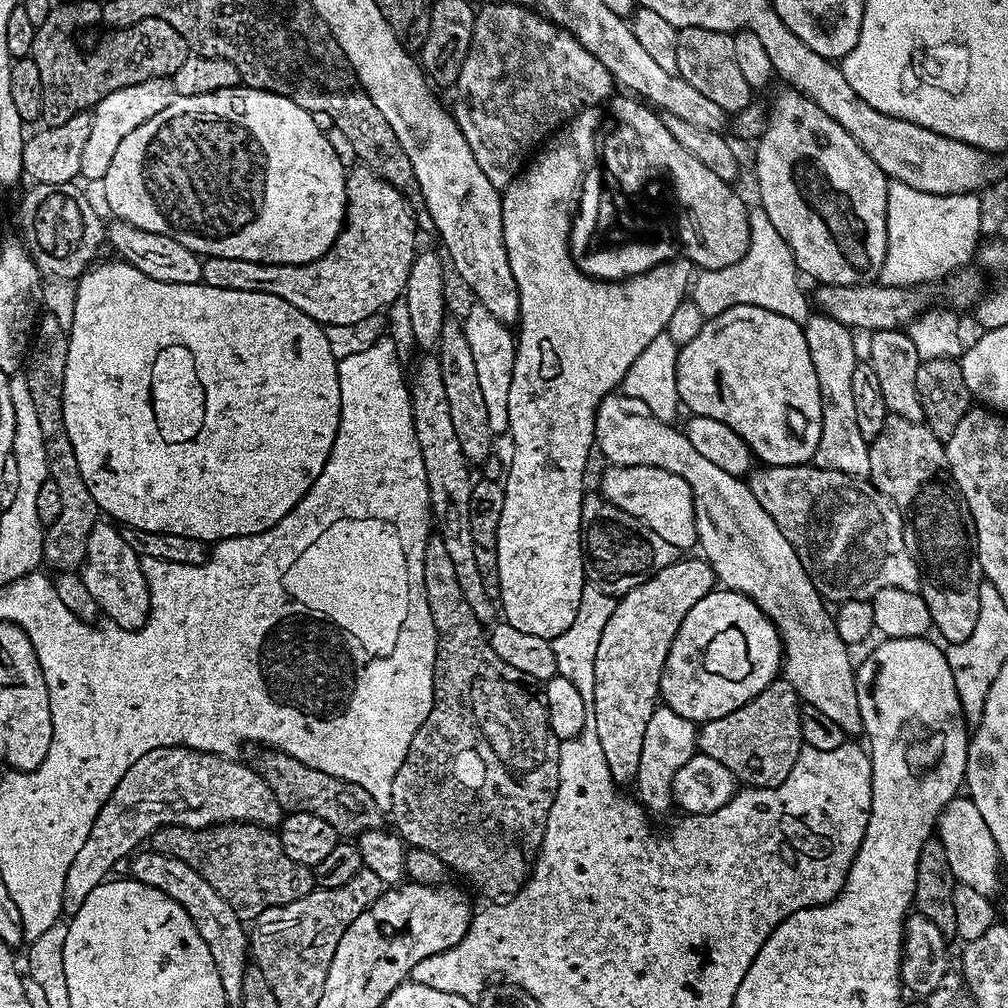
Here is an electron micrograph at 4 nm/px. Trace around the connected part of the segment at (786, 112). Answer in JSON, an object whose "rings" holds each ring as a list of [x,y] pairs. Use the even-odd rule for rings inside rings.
{"rings":[[[783,91],[777,94],[776,101],[771,101],[767,128],[754,144],[759,207],[766,210],[774,230],[790,246],[797,269],[816,280],[817,285],[854,286],[879,281],[882,262],[886,262],[888,177],[826,110],[800,92]]]}

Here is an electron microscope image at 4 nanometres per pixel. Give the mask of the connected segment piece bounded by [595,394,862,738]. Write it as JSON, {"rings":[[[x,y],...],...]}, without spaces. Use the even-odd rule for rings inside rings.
{"rings":[[[613,394],[608,396],[605,400],[601,400],[598,410],[596,411],[596,442],[595,447],[598,452],[608,459],[609,465],[621,464],[622,466],[634,466],[635,464],[647,464],[648,466],[659,466],[662,470],[670,470],[670,474],[678,474],[678,478],[686,478],[686,482],[690,486],[692,491],[692,497],[694,498],[694,514],[696,515],[696,534],[698,537],[698,548],[701,552],[703,559],[707,560],[712,565],[717,581],[729,592],[741,592],[746,598],[754,600],[756,604],[769,616],[772,620],[772,624],[778,631],[780,631],[780,643],[782,645],[783,660],[782,660],[782,676],[783,679],[790,682],[790,686],[794,686],[794,690],[802,697],[804,704],[814,706],[814,710],[822,710],[822,714],[827,714],[832,721],[838,722],[838,726],[844,728],[844,735],[848,738],[856,738],[861,735],[862,729],[860,726],[860,711],[858,710],[858,698],[854,694],[854,660],[848,656],[844,656],[846,652],[846,646],[836,638],[836,626],[835,623],[830,622],[830,612],[826,609],[820,608],[822,605],[822,597],[820,592],[812,587],[812,580],[805,573],[802,562],[797,560],[794,554],[794,546],[790,546],[786,542],[786,538],[781,536],[778,530],[778,522],[774,522],[770,518],[770,514],[766,514],[762,510],[762,506],[756,504],[754,494],[748,488],[747,483],[741,477],[735,476],[734,474],[726,474],[719,466],[714,466],[714,462],[710,462],[707,458],[702,458],[698,454],[698,450],[694,450],[690,446],[690,442],[686,439],[683,431],[675,432],[672,429],[673,425],[668,422],[662,422],[658,418],[648,415],[645,406],[642,402],[638,402],[634,398],[625,396],[623,394]]]}

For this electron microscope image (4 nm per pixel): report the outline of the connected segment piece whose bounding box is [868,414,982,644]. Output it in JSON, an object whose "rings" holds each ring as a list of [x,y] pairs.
{"rings":[[[889,414],[881,433],[869,443],[868,453],[872,485],[892,499],[904,520],[904,537],[920,566],[922,575],[919,593],[930,610],[933,629],[937,633],[940,631],[939,639],[948,644],[966,642],[966,638],[974,634],[974,625],[978,623],[978,594],[982,573],[976,557],[976,541],[970,531],[968,504],[964,501],[964,495],[952,483],[945,441],[938,439],[923,422],[910,422],[910,418]]]}

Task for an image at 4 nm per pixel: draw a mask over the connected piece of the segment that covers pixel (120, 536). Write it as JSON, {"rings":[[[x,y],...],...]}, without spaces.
{"rings":[[[98,522],[94,530],[90,530],[84,563],[78,574],[86,582],[86,590],[90,590],[101,613],[105,617],[108,615],[107,619],[122,630],[135,630],[148,621],[150,594],[142,574],[140,557],[130,542],[126,542],[123,531],[115,523]]]}

